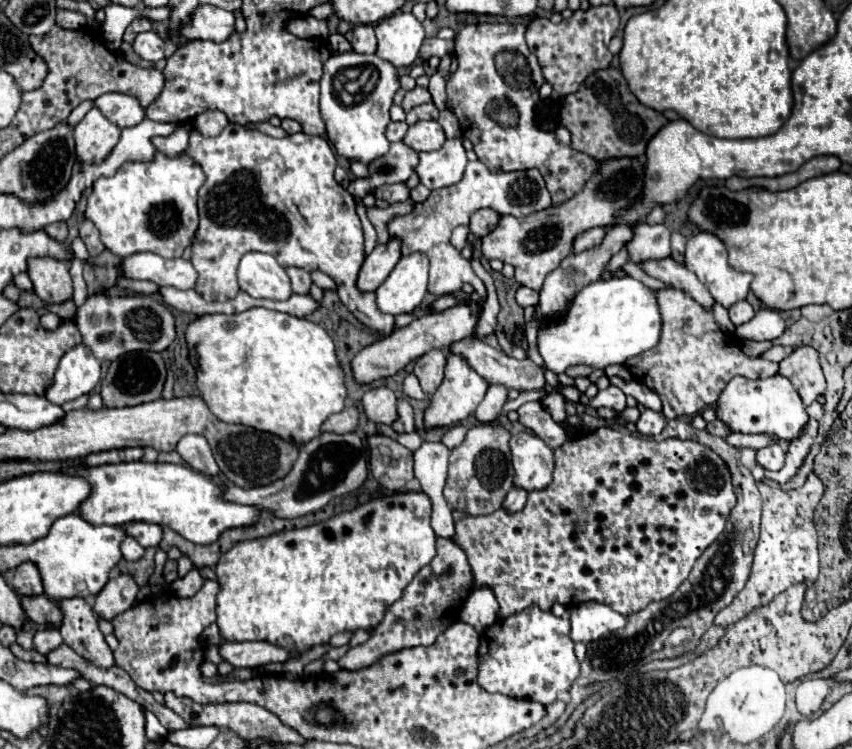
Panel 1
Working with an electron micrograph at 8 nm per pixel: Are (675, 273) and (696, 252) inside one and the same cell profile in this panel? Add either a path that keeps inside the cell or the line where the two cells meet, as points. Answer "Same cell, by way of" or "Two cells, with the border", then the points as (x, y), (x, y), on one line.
Two cells, with the border (684, 264), (687, 270), (690, 270), (697, 276), (699, 282), (707, 288), (716, 301)

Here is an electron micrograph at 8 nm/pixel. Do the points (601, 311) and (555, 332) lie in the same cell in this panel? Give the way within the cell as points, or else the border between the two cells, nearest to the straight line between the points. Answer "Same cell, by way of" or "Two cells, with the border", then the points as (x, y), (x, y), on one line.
Same cell, by way of (574, 336)

